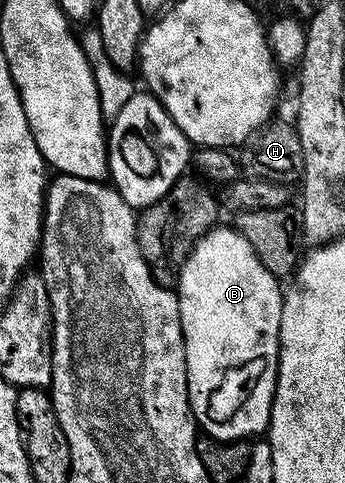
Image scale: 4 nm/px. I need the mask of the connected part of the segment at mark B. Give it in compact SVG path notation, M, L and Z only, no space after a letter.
M213 227L204 238L192 248L191 255L180 268L180 284L178 296L180 299L180 318L182 319L182 335L184 336L184 350L186 351L186 379L188 380L188 398L192 415L196 418L196 424L204 429L213 438L213 442L242 441L256 439L267 430L268 420L272 414L272 400L276 394L276 372L280 366L280 324L282 323L282 307L284 306L284 293L281 282L258 259L254 247L250 247L247 239L240 234L235 227L220 229Z

